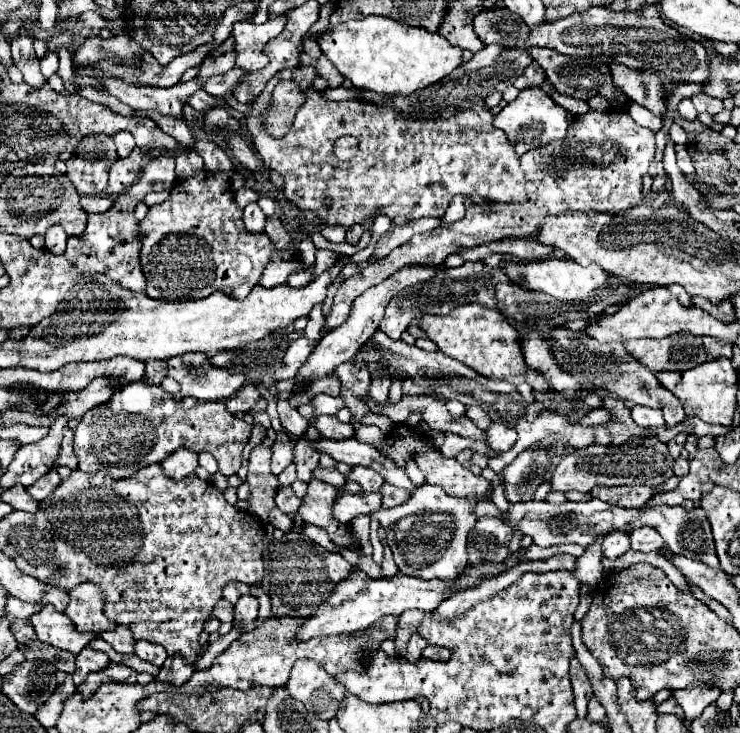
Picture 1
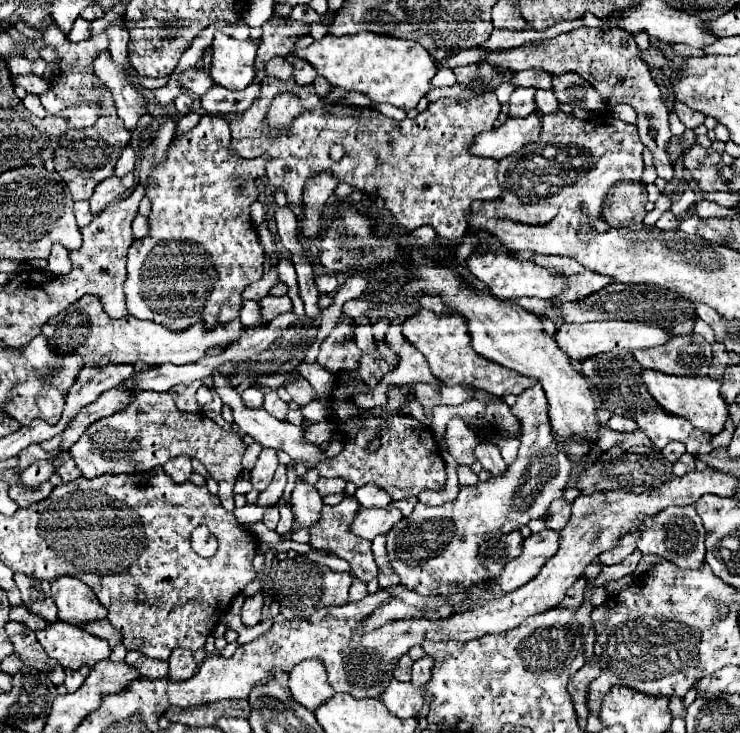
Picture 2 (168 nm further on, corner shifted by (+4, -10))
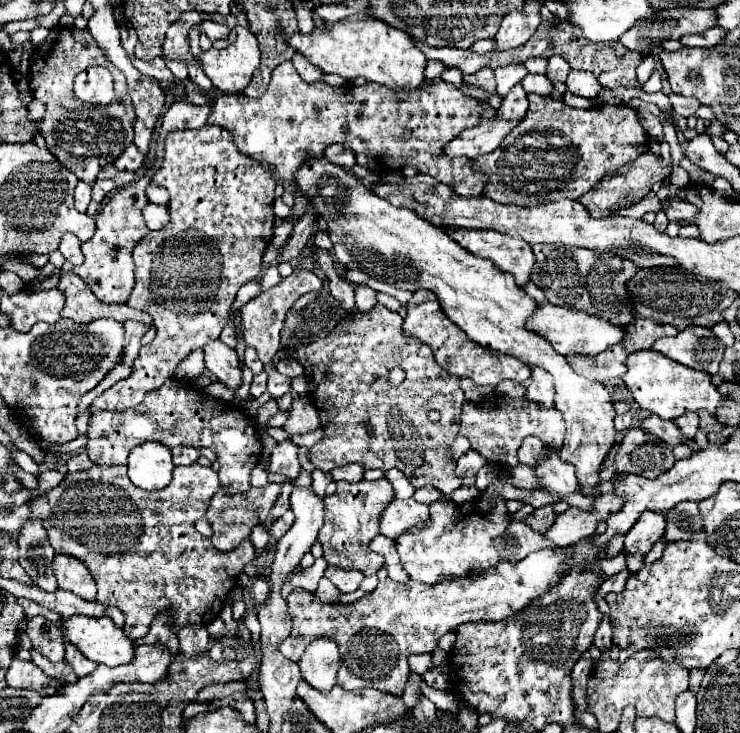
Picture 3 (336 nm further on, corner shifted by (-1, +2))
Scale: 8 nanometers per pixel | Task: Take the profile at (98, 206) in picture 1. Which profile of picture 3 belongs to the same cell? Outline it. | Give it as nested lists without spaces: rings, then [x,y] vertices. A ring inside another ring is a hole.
[[[80,182],[80,184],[76,186],[74,202],[76,202],[76,208],[78,208],[80,212],[86,212],[86,206],[90,204],[90,186],[88,186],[88,184]]]

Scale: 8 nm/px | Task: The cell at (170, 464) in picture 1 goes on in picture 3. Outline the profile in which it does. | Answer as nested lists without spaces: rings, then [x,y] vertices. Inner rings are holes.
[[[178,446],[178,448],[172,448],[170,452],[172,452],[172,462],[176,466],[194,464],[198,460],[198,456],[200,456],[198,448],[188,448],[188,446]]]

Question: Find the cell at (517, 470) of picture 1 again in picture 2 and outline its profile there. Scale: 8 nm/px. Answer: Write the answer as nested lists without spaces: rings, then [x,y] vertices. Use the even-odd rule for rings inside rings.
[[[541,384],[519,394],[511,412],[517,416],[523,436],[519,456],[507,468],[505,476],[475,486],[463,486],[457,500],[445,506],[433,508],[419,502],[411,516],[389,530],[389,558],[401,584],[409,590],[421,596],[445,596],[451,586],[471,586],[491,578],[477,558],[479,546],[493,536],[519,530],[519,526],[533,518],[543,518],[549,504],[563,498],[571,478],[571,462],[553,442],[547,418],[547,396]]]

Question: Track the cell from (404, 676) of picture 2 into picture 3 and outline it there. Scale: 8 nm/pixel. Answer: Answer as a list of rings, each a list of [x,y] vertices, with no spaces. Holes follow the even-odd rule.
[[[412,654],[408,658],[408,666],[412,672],[418,672],[418,674],[424,674],[428,668],[432,668],[432,654]]]

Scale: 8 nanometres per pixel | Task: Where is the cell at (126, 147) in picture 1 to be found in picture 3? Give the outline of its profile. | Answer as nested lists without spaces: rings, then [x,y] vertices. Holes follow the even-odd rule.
[[[130,144],[130,146],[118,156],[118,160],[114,162],[114,166],[116,166],[118,170],[134,172],[134,170],[138,170],[138,168],[142,166],[142,160],[144,160],[144,154],[142,154],[134,144]]]

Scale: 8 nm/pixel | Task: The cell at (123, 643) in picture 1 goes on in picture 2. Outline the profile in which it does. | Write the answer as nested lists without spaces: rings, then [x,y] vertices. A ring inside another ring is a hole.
[[[107,619],[89,623],[84,626],[84,630],[107,640],[111,648],[115,648],[121,642],[121,634],[113,628]]]

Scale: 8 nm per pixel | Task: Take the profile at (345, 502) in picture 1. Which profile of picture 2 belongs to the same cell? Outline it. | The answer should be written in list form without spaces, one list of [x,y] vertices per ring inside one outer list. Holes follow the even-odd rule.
[[[391,506],[391,508],[361,508],[351,524],[351,530],[365,538],[365,540],[373,540],[377,534],[385,534],[389,532],[389,528],[393,528],[393,524],[397,524],[397,520],[401,520],[403,514],[399,508]]]

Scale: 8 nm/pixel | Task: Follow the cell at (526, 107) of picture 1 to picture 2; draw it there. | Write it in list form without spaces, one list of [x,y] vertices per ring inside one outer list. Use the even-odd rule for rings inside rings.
[[[529,114],[527,118],[507,118],[499,128],[479,134],[473,144],[469,144],[469,152],[473,152],[473,156],[489,156],[493,160],[501,160],[517,152],[523,144],[535,142],[539,134],[541,120],[537,114]]]

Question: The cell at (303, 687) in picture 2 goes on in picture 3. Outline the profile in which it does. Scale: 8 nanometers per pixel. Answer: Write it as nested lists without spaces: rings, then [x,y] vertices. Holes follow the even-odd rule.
[[[316,638],[308,644],[298,662],[302,678],[316,690],[328,692],[336,686],[338,672],[338,646],[328,638]]]

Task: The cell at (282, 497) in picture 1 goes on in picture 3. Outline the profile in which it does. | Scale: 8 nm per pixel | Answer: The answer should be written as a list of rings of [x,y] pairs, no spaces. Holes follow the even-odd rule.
[[[288,508],[278,520],[274,520],[274,524],[270,526],[270,536],[272,536],[272,540],[280,540],[288,530],[290,530],[290,526],[294,524],[294,512]]]

